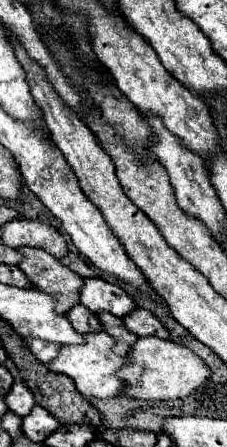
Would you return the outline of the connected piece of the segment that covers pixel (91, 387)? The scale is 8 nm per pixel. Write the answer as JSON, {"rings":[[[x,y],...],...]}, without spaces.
{"rings":[[[99,331],[99,333],[87,333],[85,341],[87,341],[85,345],[65,345],[65,347],[61,347],[61,353],[57,355],[55,361],[49,363],[49,369],[55,371],[55,373],[63,373],[63,375],[71,377],[75,381],[75,385],[77,385],[77,391],[83,397],[113,399],[113,397],[123,395],[125,385],[123,385],[123,381],[115,373],[123,365],[127,365],[129,359],[113,353],[115,339],[109,333]]]}

